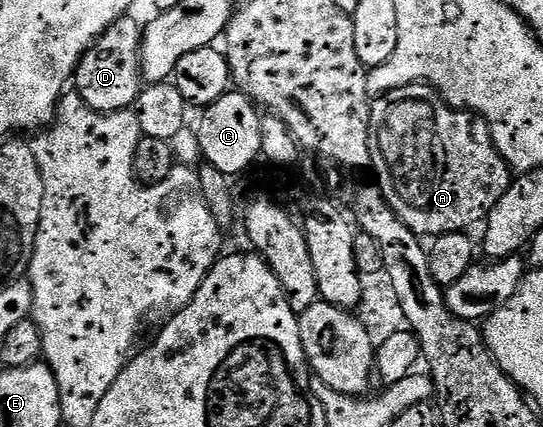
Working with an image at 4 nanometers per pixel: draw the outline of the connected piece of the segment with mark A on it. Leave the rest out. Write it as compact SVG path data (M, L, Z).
M420 83L417 85L406 85L400 89L393 89L390 93L378 98L371 107L371 122L369 123L369 151L371 152L370 168L375 169L375 177L377 188L382 193L383 198L387 200L387 206L396 213L401 223L409 229L409 231L418 234L420 238L436 237L442 239L448 234L462 234L464 231L471 231L475 224L486 222L490 212L493 211L494 205L498 203L508 188L510 188L513 180L513 170L503 158L495 143L491 129L482 117L472 116L467 111L456 111L443 100L439 90L434 89L432 85Z

